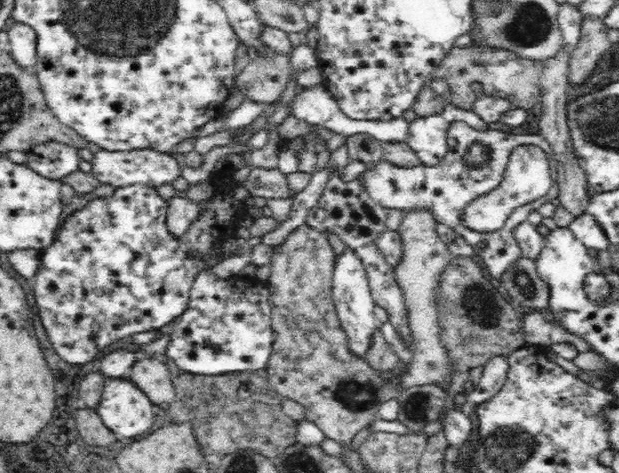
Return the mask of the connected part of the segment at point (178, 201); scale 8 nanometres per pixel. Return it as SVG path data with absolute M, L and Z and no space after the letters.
M172 196L167 201L166 219L172 235L181 237L194 222L201 220L204 210L200 203L194 203L187 197Z

